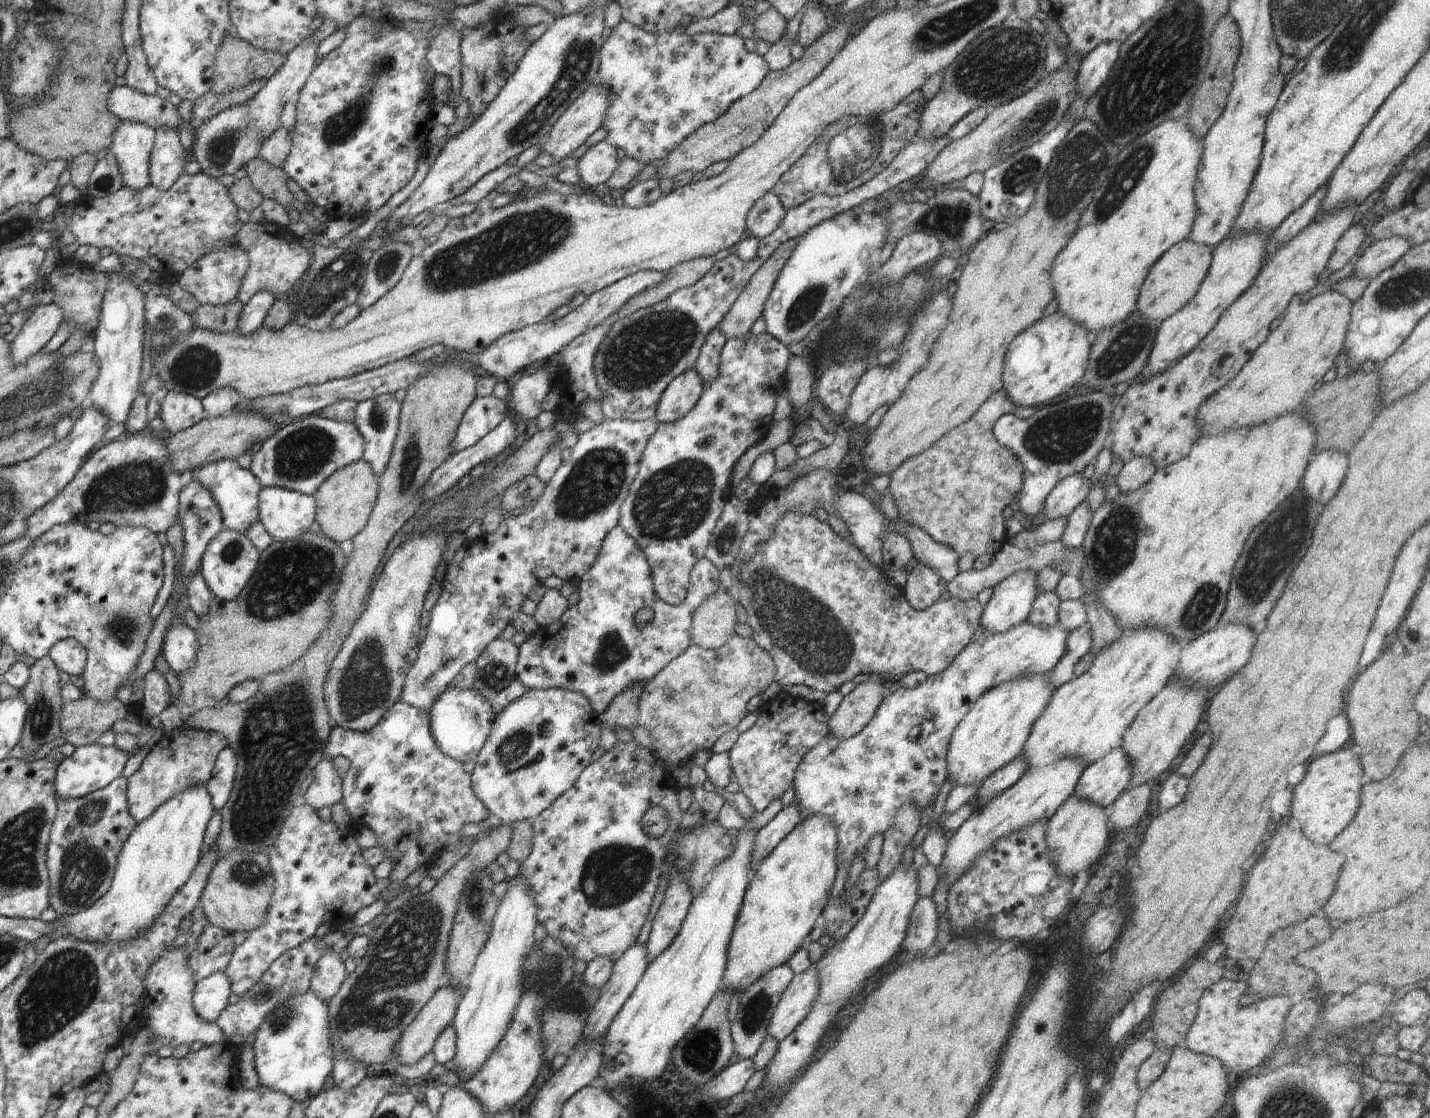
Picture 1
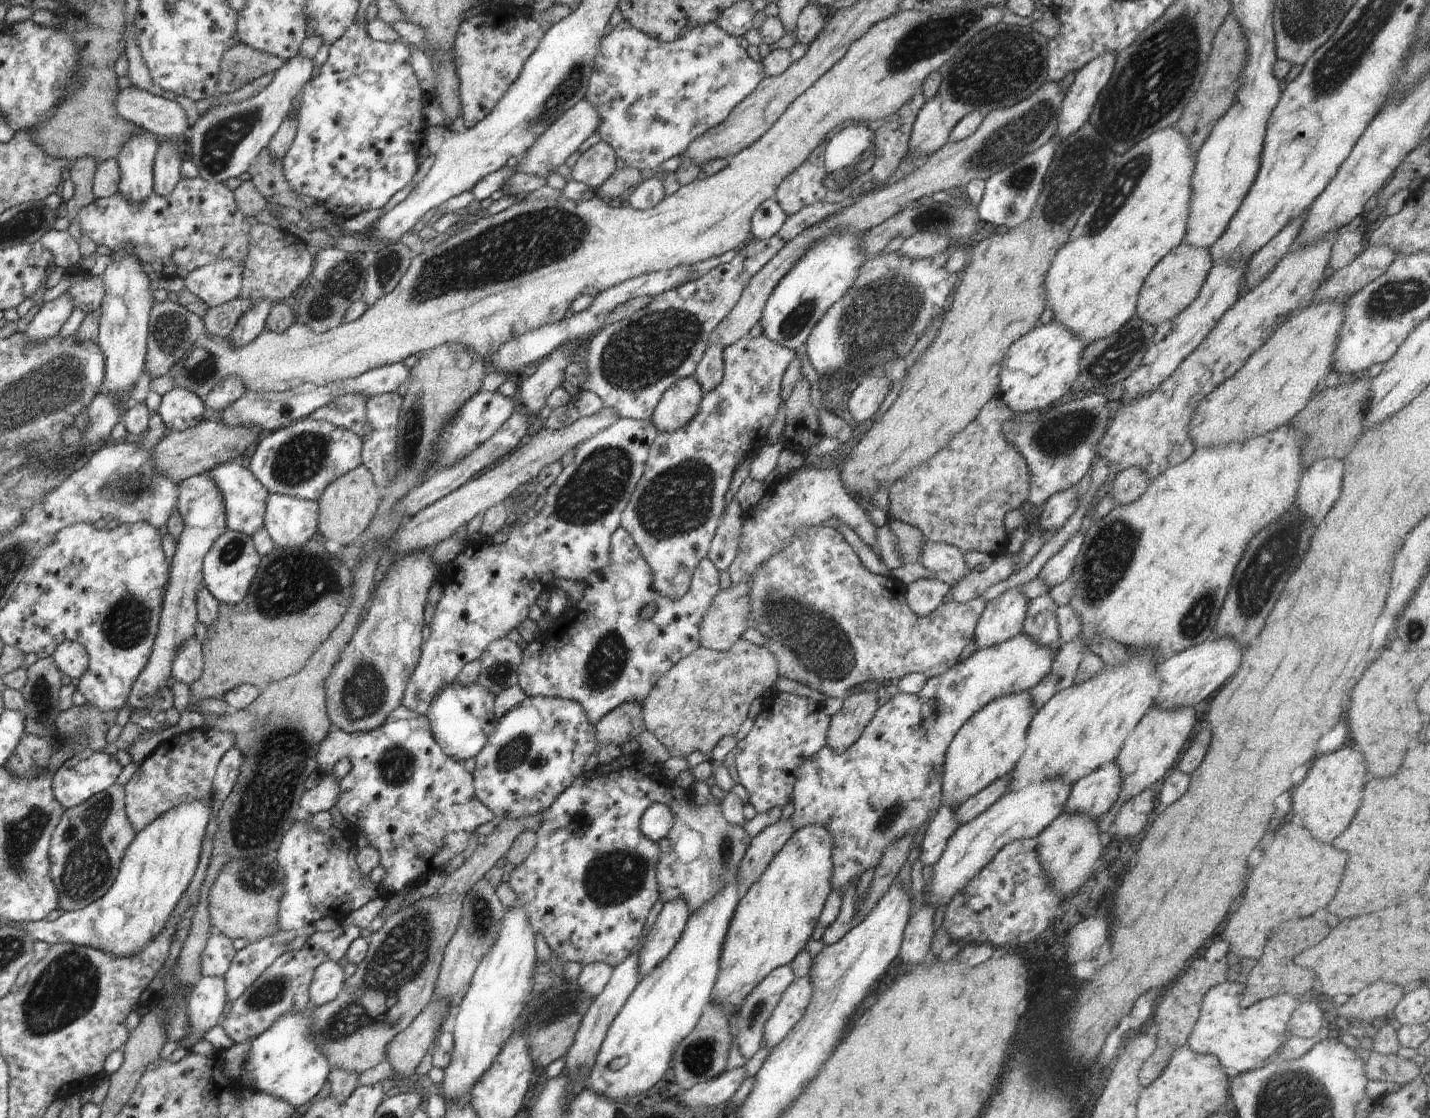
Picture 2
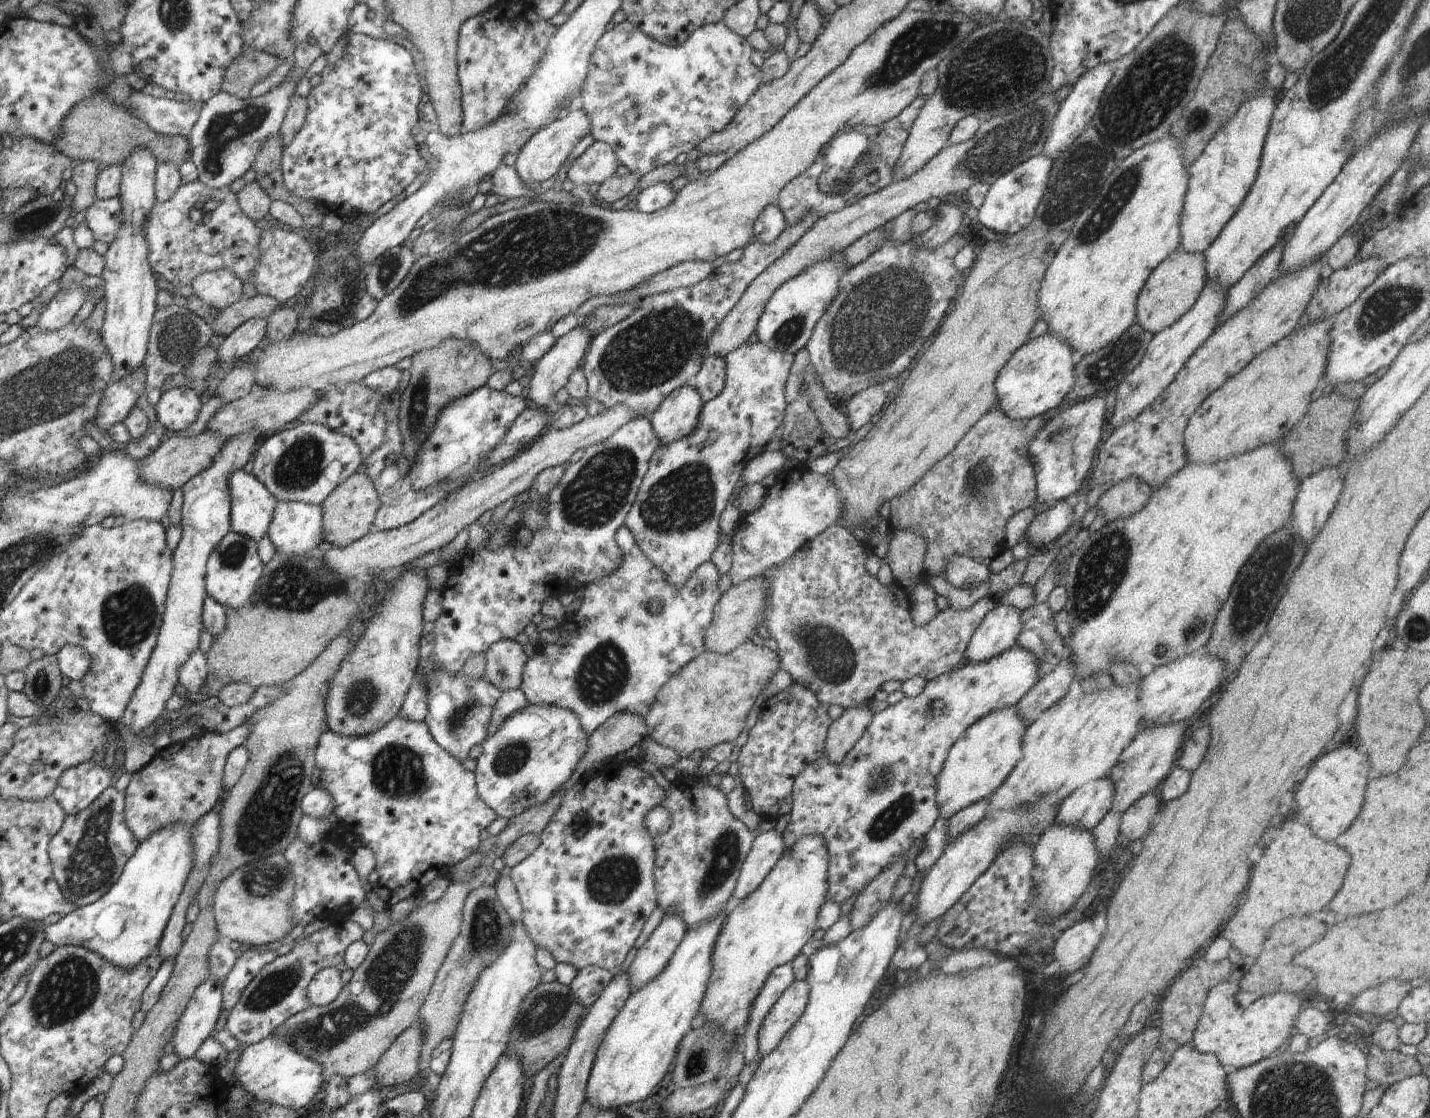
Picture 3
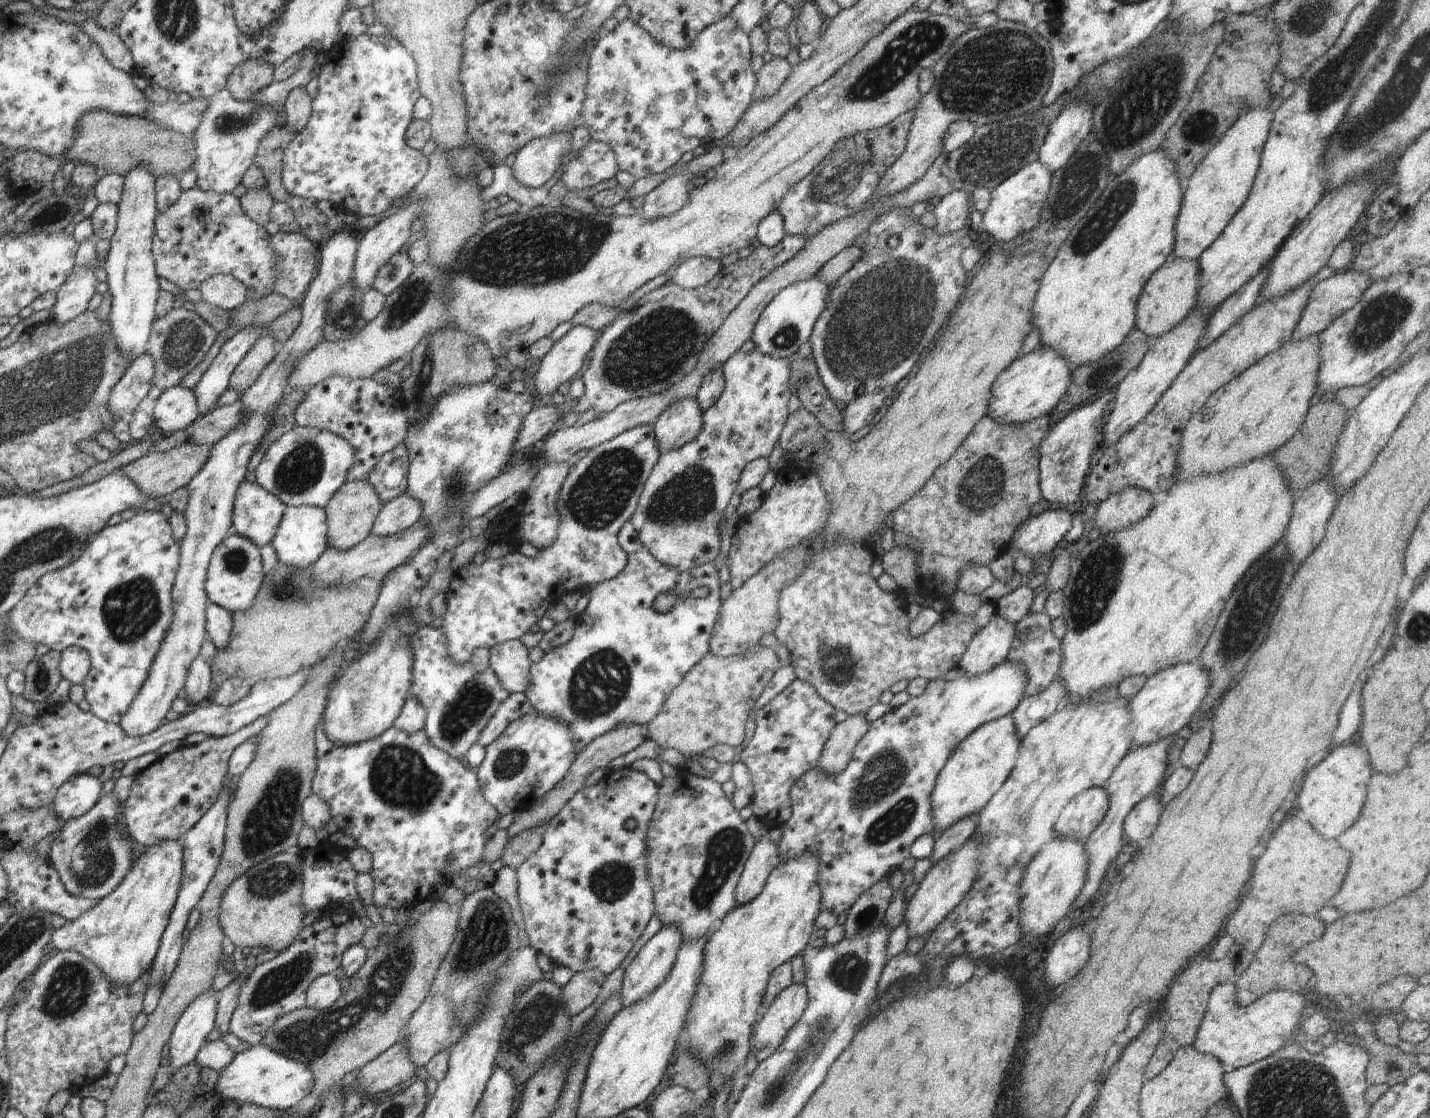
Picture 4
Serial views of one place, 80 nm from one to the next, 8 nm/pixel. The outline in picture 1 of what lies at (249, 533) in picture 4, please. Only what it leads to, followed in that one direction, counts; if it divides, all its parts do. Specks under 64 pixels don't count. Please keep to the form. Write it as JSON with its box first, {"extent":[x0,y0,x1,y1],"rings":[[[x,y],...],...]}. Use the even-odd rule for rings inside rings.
{"extent":[188,460,262,533],"rings":[[[214,460],[206,462],[204,466],[198,466],[189,473],[188,478],[194,482],[200,482],[218,504],[218,510],[222,516],[223,527],[232,531],[244,533],[258,518],[258,494],[262,490],[261,483],[250,470],[242,469],[236,460]]]}

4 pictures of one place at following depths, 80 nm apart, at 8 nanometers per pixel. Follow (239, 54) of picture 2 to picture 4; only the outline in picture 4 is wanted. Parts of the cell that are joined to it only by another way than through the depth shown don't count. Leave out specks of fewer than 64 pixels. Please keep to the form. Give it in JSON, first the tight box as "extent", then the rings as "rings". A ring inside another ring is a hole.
{"extent":[225,58,274,102],"rings":[[[248,58],[228,76],[225,89],[240,102],[252,100],[261,89],[272,83],[274,69],[258,58]]]}

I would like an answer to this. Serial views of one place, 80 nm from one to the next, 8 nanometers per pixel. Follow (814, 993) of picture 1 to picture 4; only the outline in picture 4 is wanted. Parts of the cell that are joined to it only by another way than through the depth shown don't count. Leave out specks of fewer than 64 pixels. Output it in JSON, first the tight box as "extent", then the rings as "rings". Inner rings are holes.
{"extent":[751,983,808,1063],"rings":[[[793,983],[776,996],[751,1034],[758,1063],[774,1054],[790,1028],[802,1017],[807,1005],[808,994],[804,983]]]}

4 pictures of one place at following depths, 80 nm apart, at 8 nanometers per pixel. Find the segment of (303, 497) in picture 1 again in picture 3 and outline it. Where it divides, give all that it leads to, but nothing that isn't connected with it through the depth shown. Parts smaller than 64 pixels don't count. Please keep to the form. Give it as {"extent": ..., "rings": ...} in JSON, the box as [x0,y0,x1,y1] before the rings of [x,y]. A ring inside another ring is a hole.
{"extent":[267,500,322,556],"rings":[[[276,500],[267,534],[277,554],[306,556],[321,546],[322,518],[320,505]]]}

